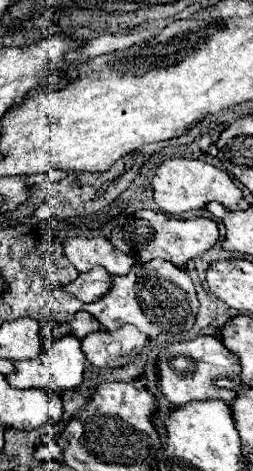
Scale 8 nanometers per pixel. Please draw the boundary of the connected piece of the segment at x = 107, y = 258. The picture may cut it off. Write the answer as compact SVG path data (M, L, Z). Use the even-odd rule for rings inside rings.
M102 237L66 239L64 253L80 273L90 271L94 265L102 265L110 275L124 275L136 265L136 259L132 255L114 249L114 245Z

